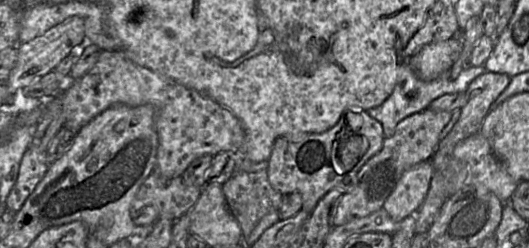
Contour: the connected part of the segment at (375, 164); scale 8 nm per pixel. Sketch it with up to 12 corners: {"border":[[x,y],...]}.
{"border":[[451,112],[400,121],[342,194],[339,226],[382,208],[401,176],[430,160]]}

